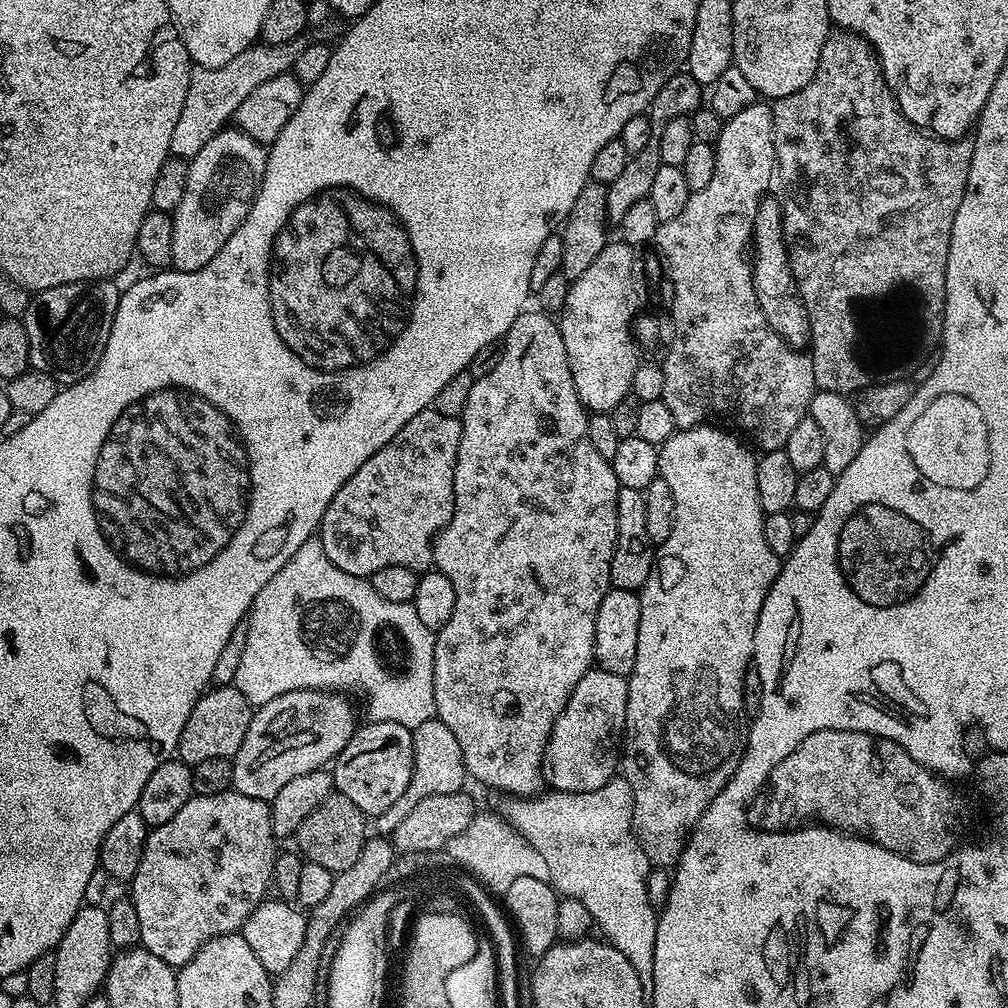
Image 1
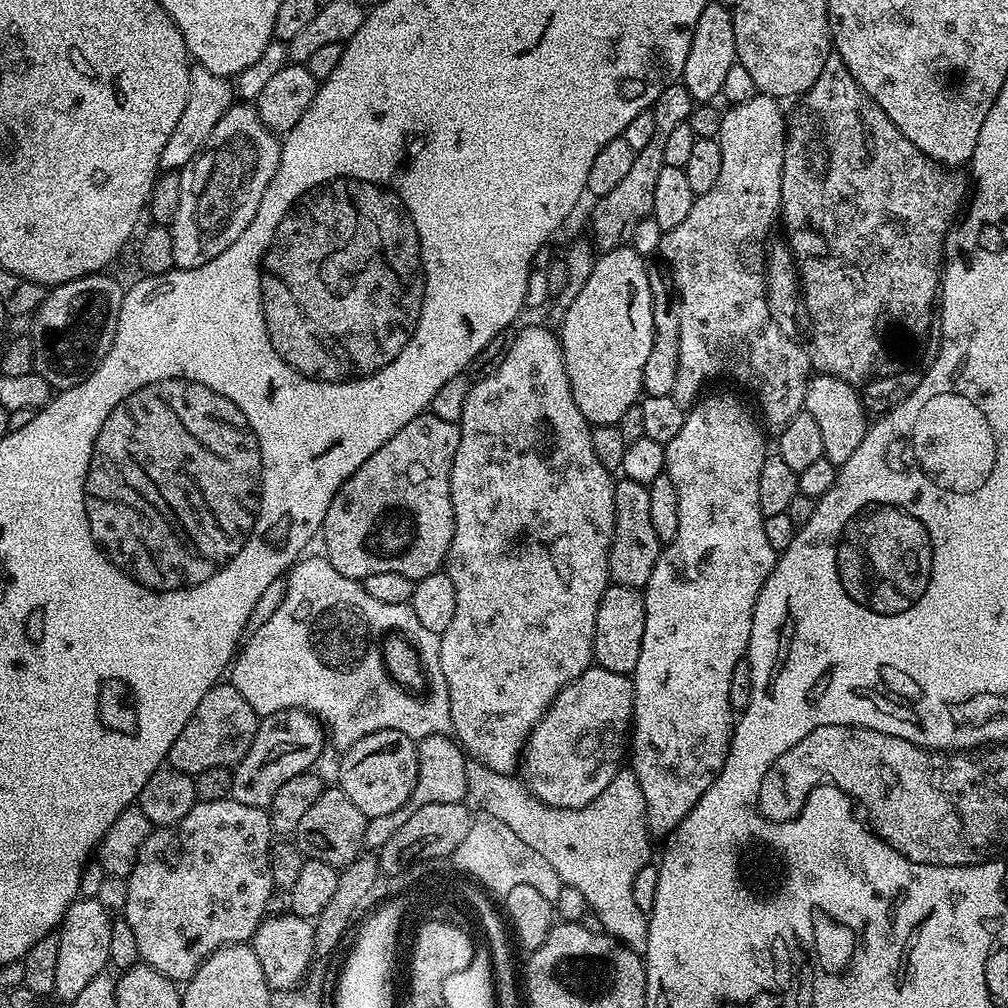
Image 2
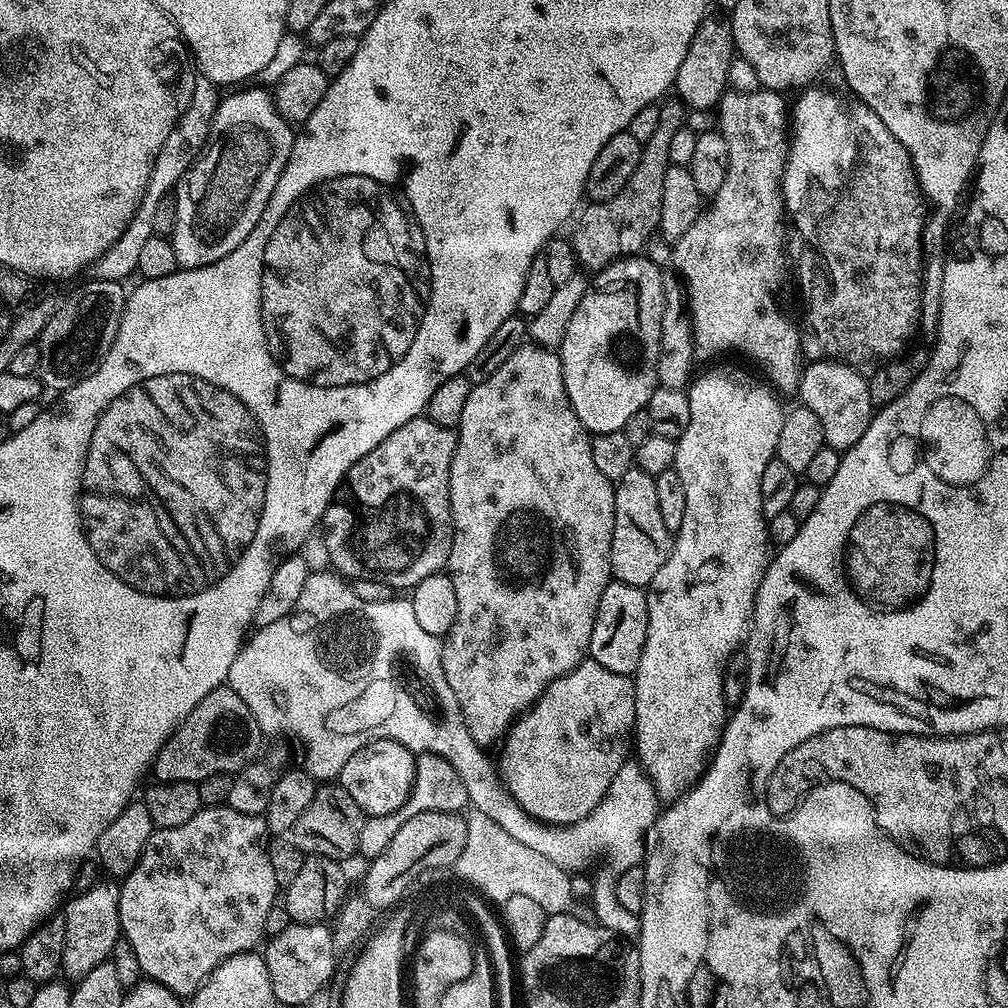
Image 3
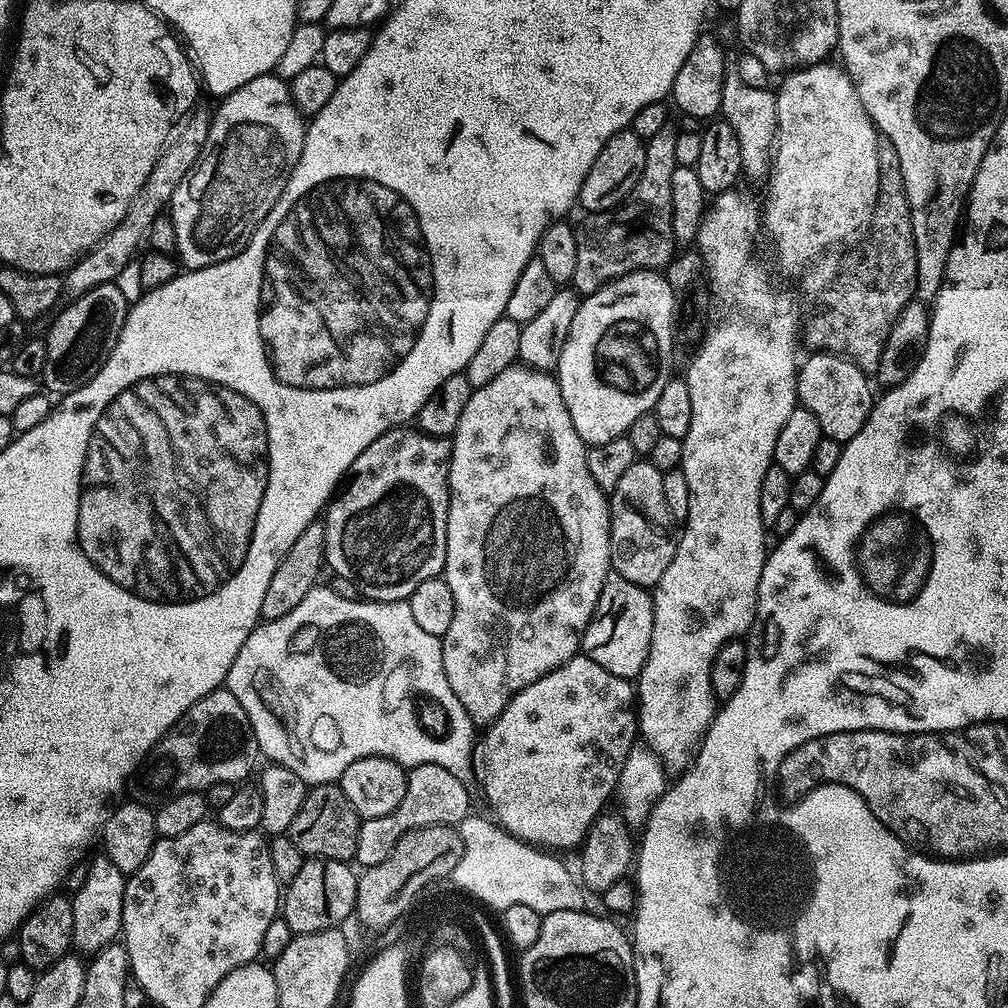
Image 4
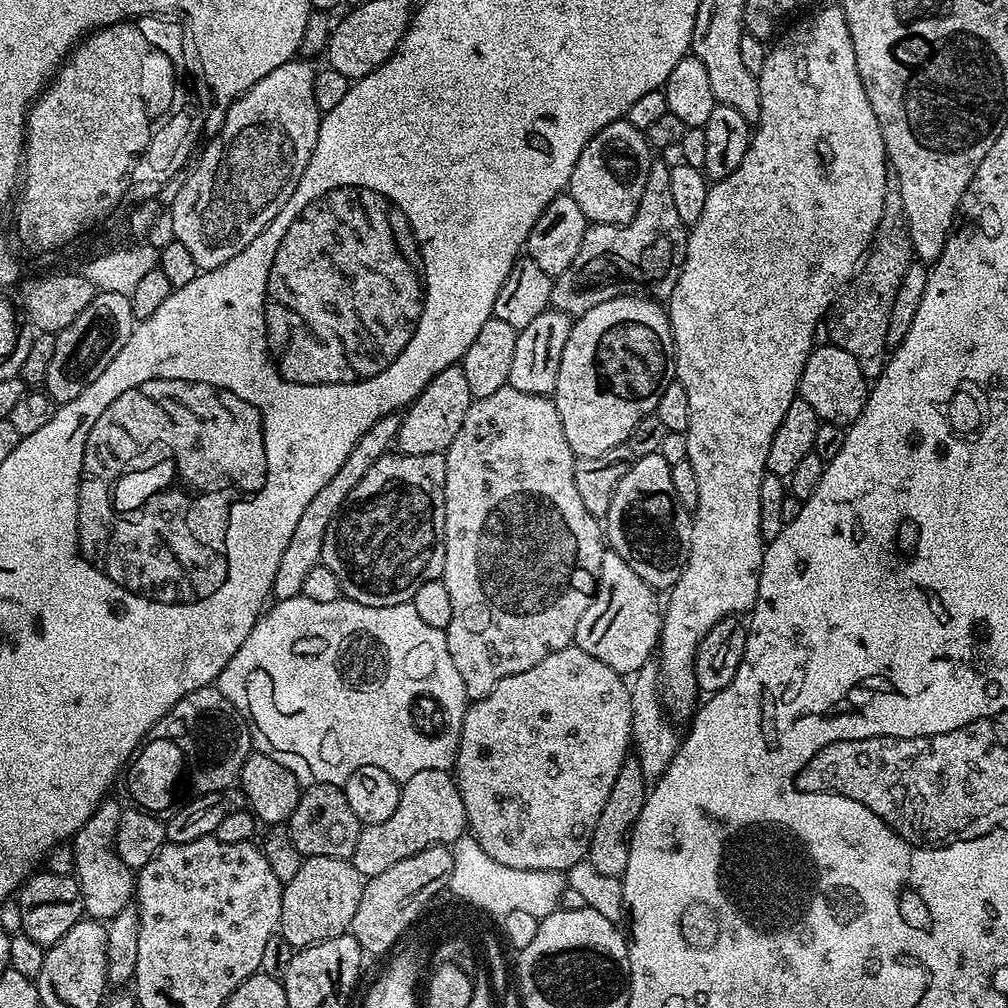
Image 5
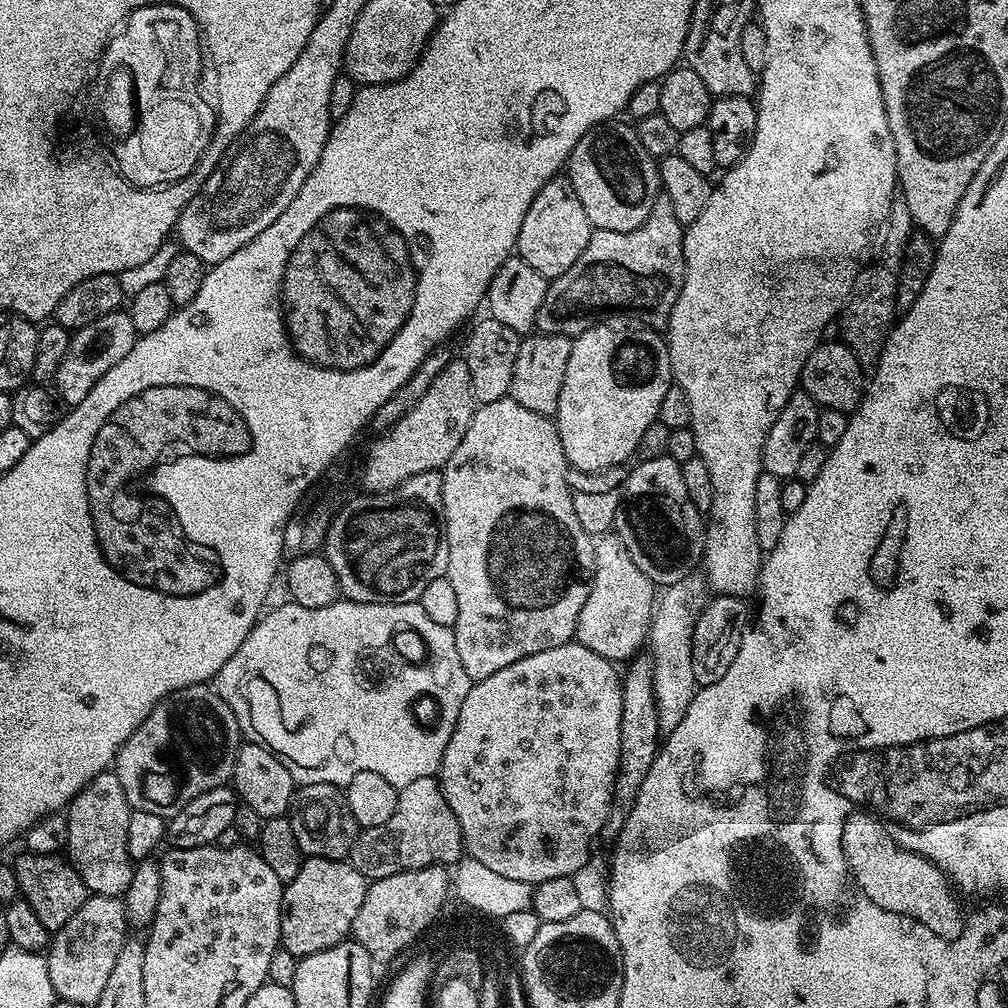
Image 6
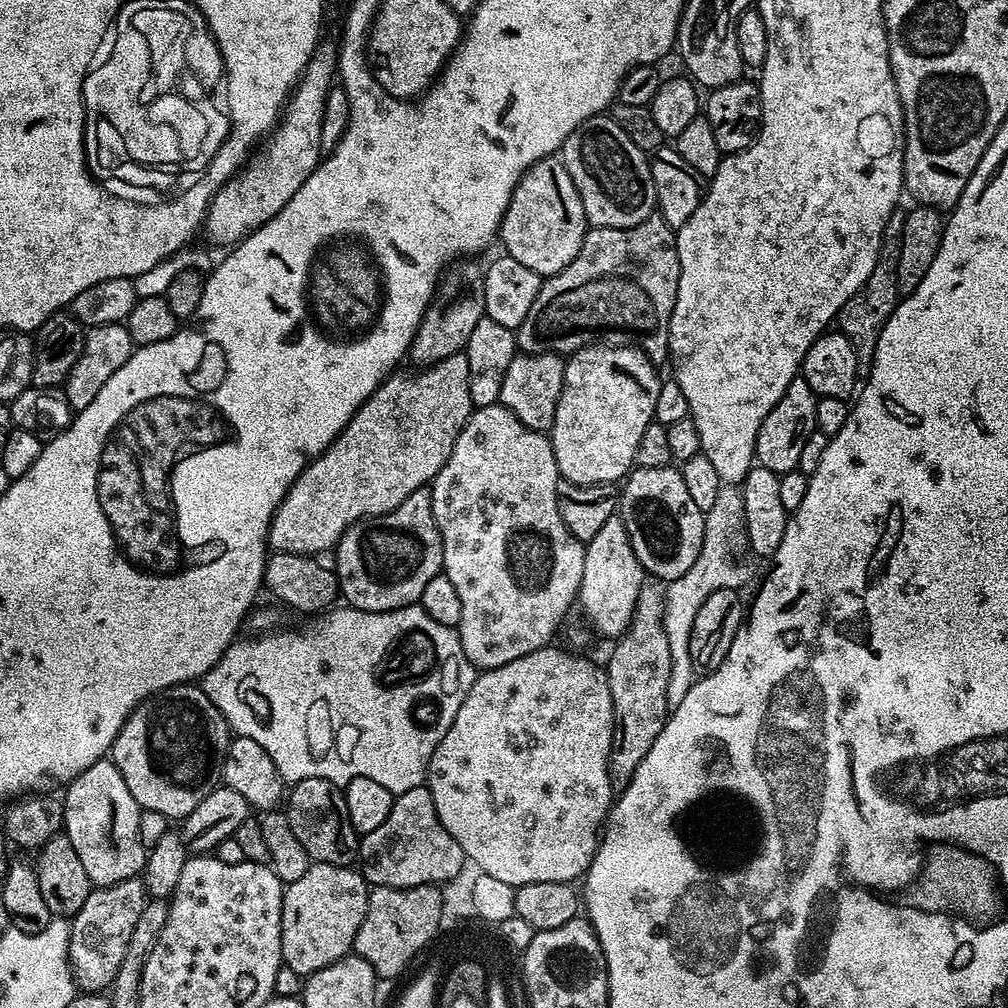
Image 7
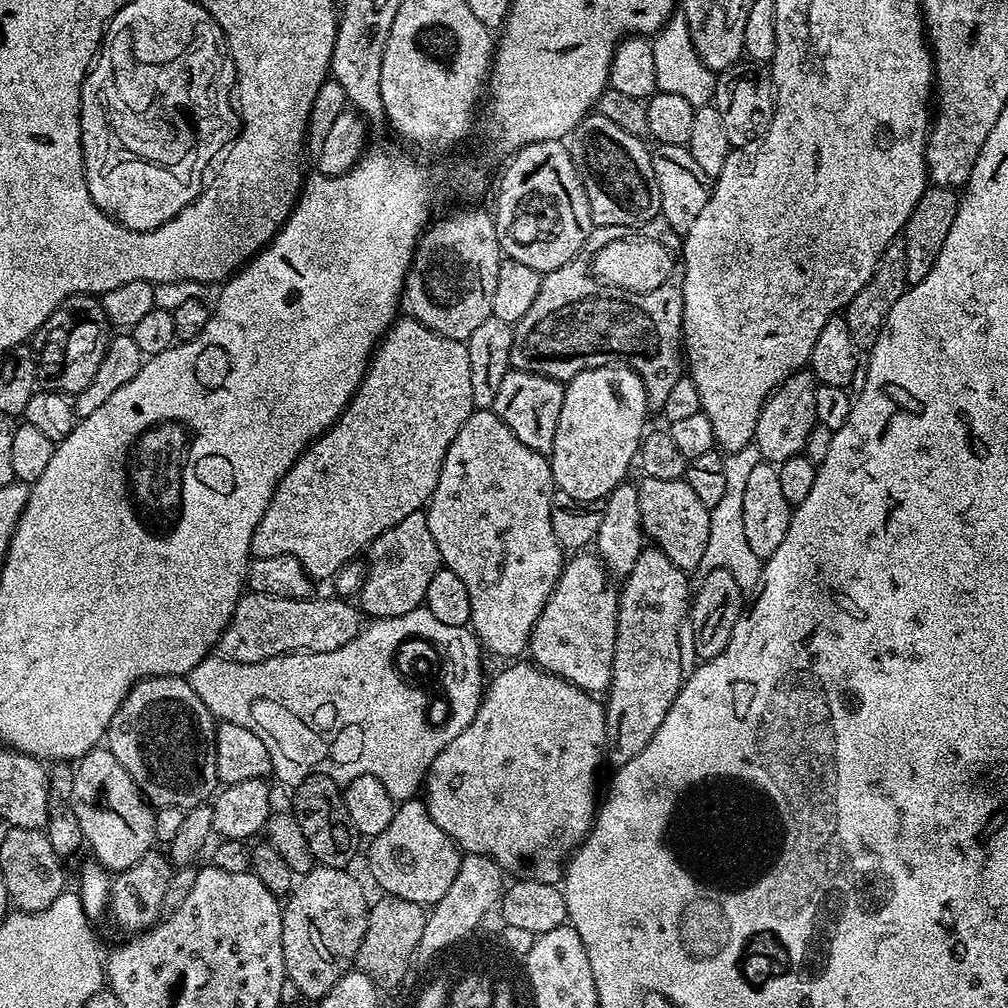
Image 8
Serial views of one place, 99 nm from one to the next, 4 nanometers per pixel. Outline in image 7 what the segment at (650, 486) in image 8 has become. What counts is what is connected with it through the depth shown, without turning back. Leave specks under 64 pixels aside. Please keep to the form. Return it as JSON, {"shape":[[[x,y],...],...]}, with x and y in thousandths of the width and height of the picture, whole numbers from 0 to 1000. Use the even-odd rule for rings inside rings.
{"shape":[[[671,462],[628,463],[613,492],[613,512],[619,517],[625,542],[629,542],[629,550],[640,568],[655,577],[677,573],[688,562],[698,537],[698,510],[686,496]]]}

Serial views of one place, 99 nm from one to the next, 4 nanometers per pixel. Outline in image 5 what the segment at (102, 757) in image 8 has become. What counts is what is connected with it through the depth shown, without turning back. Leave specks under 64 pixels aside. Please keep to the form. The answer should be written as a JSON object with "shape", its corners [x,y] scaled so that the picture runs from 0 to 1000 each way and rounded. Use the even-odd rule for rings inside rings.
{"shape":[[[111,792],[104,793],[96,800],[93,808],[85,812],[82,819],[70,830],[74,871],[79,876],[84,906],[90,912],[106,915],[112,913],[122,901],[128,900],[133,893],[133,865],[117,851],[113,837],[120,799],[115,799]]]}

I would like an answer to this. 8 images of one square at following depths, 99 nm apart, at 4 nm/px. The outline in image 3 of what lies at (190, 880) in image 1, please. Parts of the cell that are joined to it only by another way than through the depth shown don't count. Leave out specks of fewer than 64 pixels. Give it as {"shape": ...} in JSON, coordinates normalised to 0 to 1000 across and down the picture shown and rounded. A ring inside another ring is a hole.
{"shape":[[[225,800],[215,801],[215,802],[206,802],[199,801],[199,804],[196,808],[192,808],[192,812],[188,812],[188,815],[183,815],[181,819],[173,819],[172,821],[155,821],[152,824],[149,835],[145,835],[145,843],[141,847],[141,851],[137,855],[137,859],[133,859],[133,863],[129,863],[129,867],[125,870],[122,870],[121,876],[119,877],[119,894],[117,895],[117,907],[119,908],[119,923],[122,929],[122,932],[127,933],[127,937],[131,939],[131,948],[135,951],[135,956],[137,959],[143,963],[142,967],[146,971],[151,972],[155,976],[160,976],[178,990],[189,990],[194,987],[194,983],[199,980],[203,972],[205,972],[206,967],[217,958],[221,952],[228,950],[232,946],[240,946],[241,944],[251,943],[255,939],[254,936],[258,932],[261,934],[263,932],[263,926],[261,921],[261,916],[264,915],[264,909],[268,906],[270,900],[276,897],[276,878],[274,872],[272,871],[272,862],[268,860],[268,847],[266,846],[266,834],[268,832],[268,826],[266,823],[266,816],[262,814],[261,810],[248,810],[246,808],[236,808],[236,804],[227,802]]]}

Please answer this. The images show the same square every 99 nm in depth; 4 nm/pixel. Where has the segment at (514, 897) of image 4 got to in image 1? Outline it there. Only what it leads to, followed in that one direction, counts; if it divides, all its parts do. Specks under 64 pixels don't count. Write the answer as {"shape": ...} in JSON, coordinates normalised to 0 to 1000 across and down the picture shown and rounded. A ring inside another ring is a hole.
{"shape":[[[477,805],[450,831],[446,831],[443,842],[448,844],[447,850],[453,856],[460,853],[465,858],[463,865],[476,875],[488,887],[499,887],[514,871],[538,871],[546,874],[546,863],[542,860],[542,851],[514,827],[491,805]]]}

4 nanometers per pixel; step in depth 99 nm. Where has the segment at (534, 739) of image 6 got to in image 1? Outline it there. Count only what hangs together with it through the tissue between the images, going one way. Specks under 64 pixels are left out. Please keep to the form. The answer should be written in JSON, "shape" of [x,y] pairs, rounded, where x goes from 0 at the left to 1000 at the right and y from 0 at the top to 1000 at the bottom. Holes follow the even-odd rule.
{"shape":[[[588,662],[576,673],[573,681],[563,690],[558,708],[548,721],[548,731],[540,745],[538,770],[544,774],[553,786],[584,786],[601,780],[601,776],[609,773],[613,766],[613,759],[617,754],[617,731],[621,716],[621,696],[623,695],[623,677],[620,672],[605,669],[595,662]]]}

